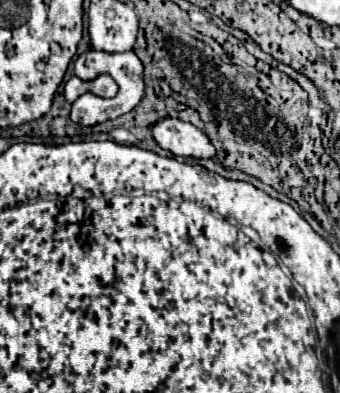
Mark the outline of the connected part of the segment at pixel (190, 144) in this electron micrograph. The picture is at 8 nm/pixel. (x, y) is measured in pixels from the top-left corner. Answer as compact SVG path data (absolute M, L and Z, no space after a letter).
M165 118L153 126L153 138L157 144L175 156L183 158L213 158L215 146L209 136L189 122L181 122L179 118Z

